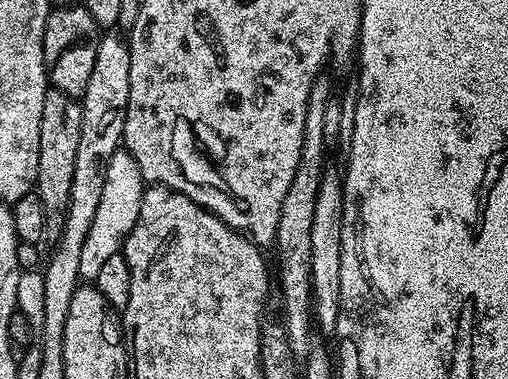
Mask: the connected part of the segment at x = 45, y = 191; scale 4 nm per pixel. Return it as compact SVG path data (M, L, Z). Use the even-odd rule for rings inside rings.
M46 90L43 97L43 121L39 125L39 177L35 194L39 197L39 201L43 201L43 209L49 214L45 230L53 237L61 234L61 226L65 224L64 213L69 208L71 177L75 177L75 153L79 153L79 133L82 125L81 104L74 96L62 91Z

